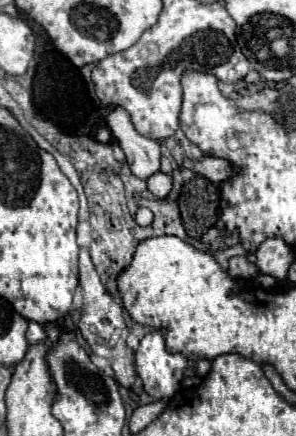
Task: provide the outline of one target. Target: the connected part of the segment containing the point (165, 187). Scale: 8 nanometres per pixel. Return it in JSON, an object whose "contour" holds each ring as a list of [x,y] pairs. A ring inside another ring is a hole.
{"contour":[[[158,172],[152,178],[148,178],[148,190],[156,198],[166,198],[170,194],[170,190],[172,190],[172,178],[166,176],[166,174],[162,174],[162,172]]]}

